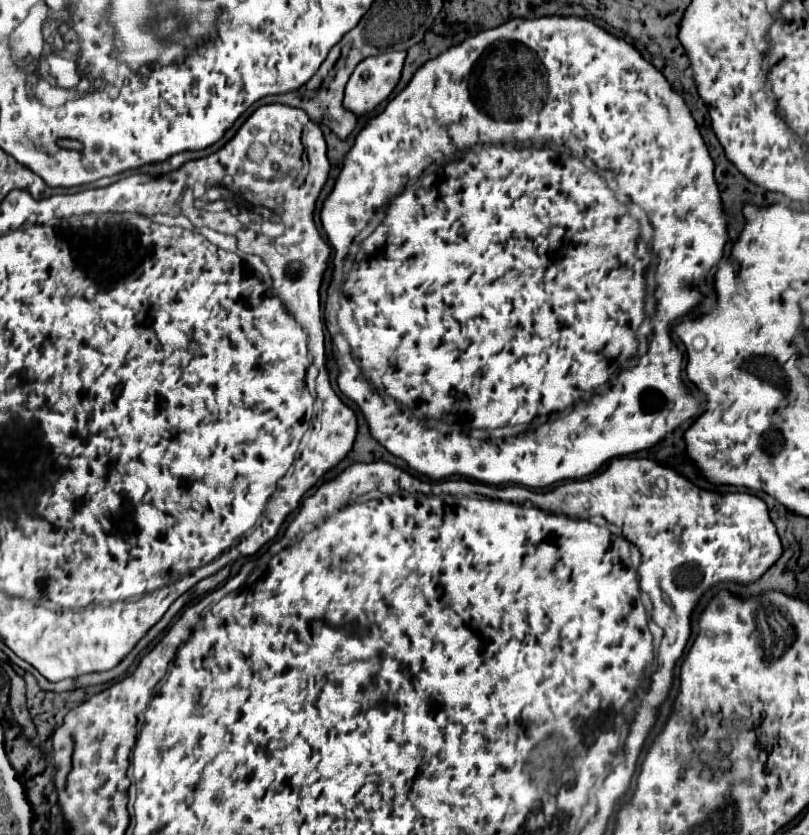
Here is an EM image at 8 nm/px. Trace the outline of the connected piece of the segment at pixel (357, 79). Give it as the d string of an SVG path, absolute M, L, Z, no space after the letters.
M393 51L363 59L355 67L345 87L343 107L357 117L371 113L381 101L391 95L391 91L399 83L403 61L405 51Z

